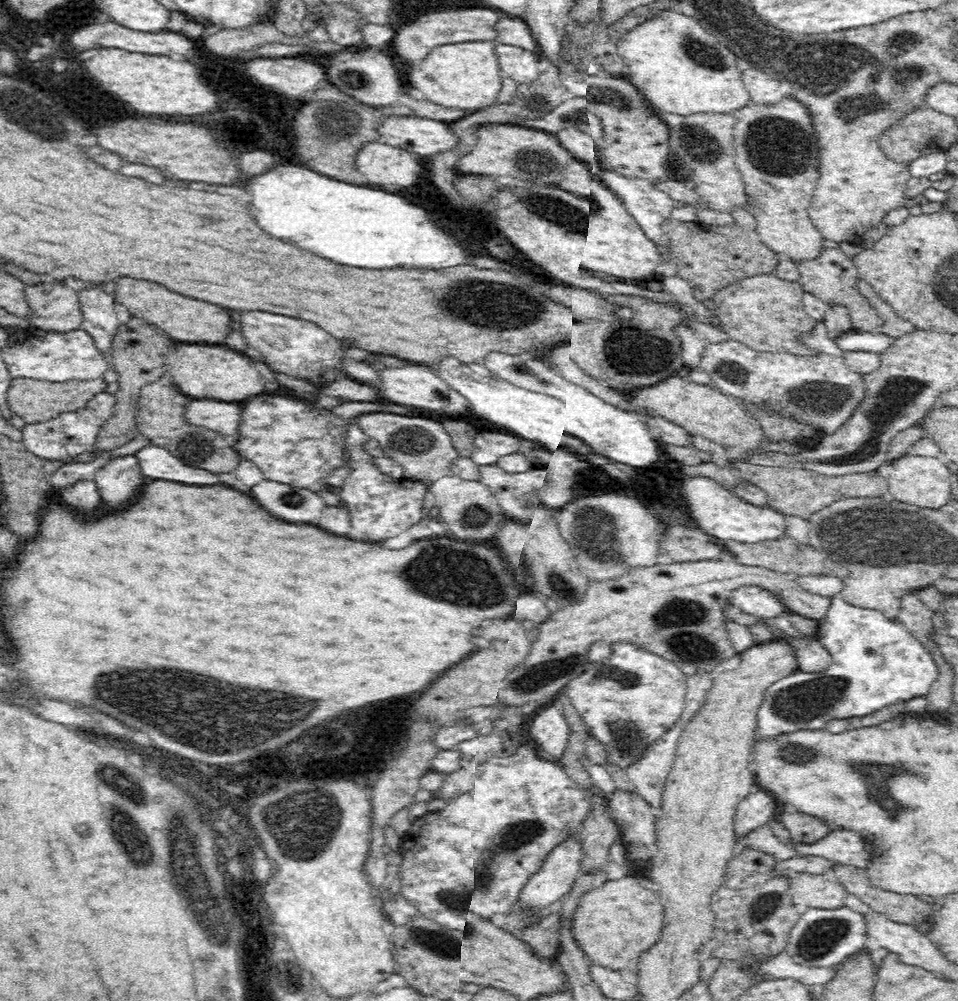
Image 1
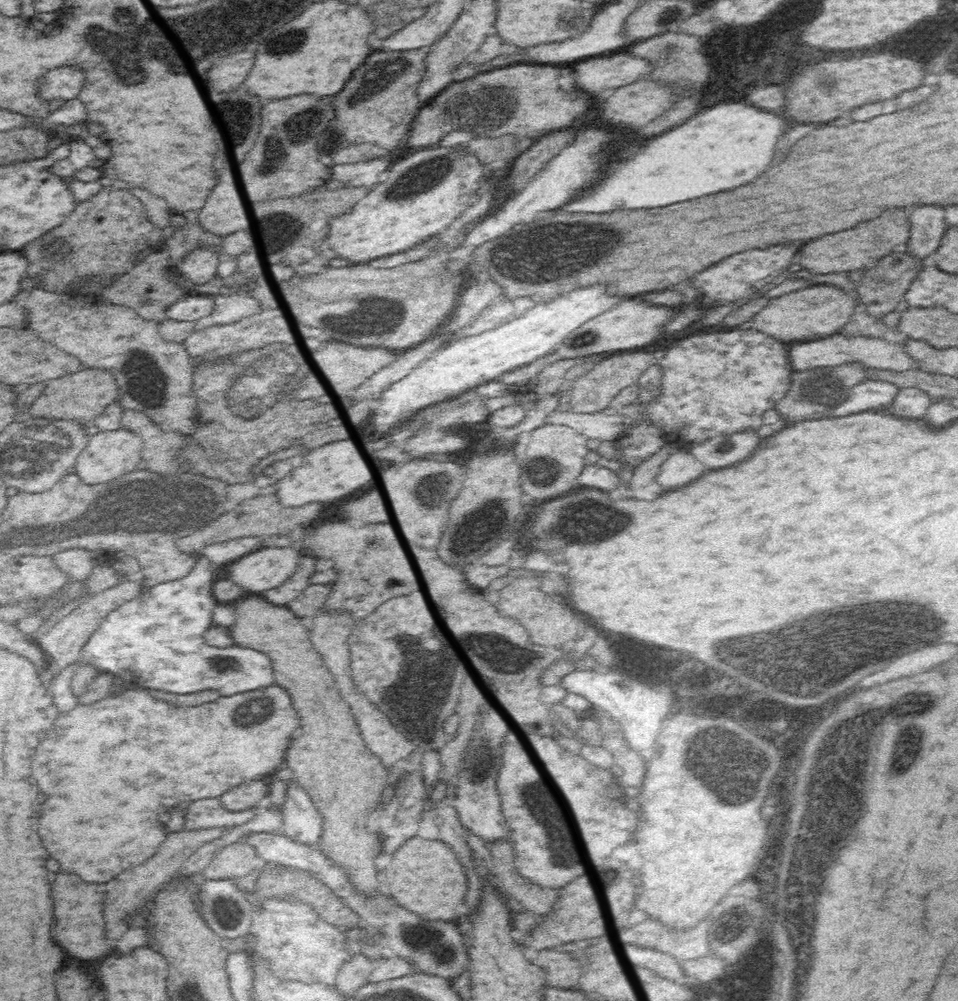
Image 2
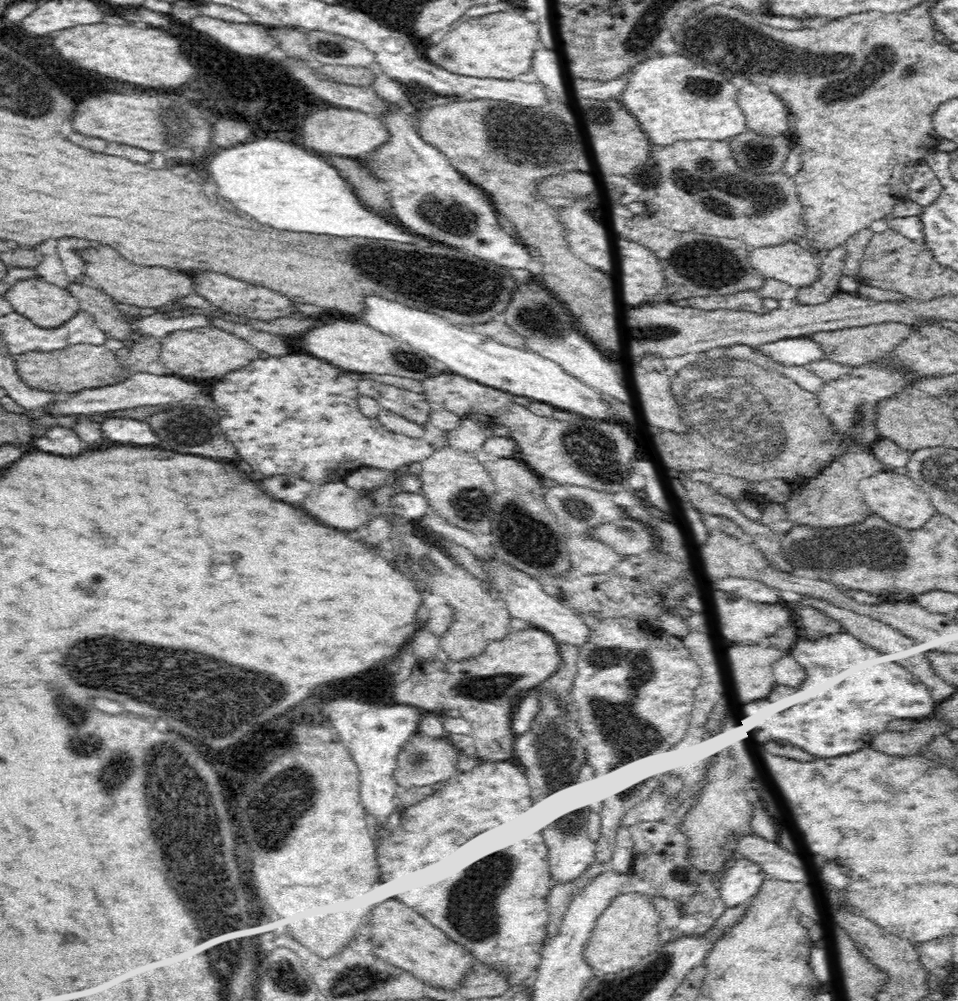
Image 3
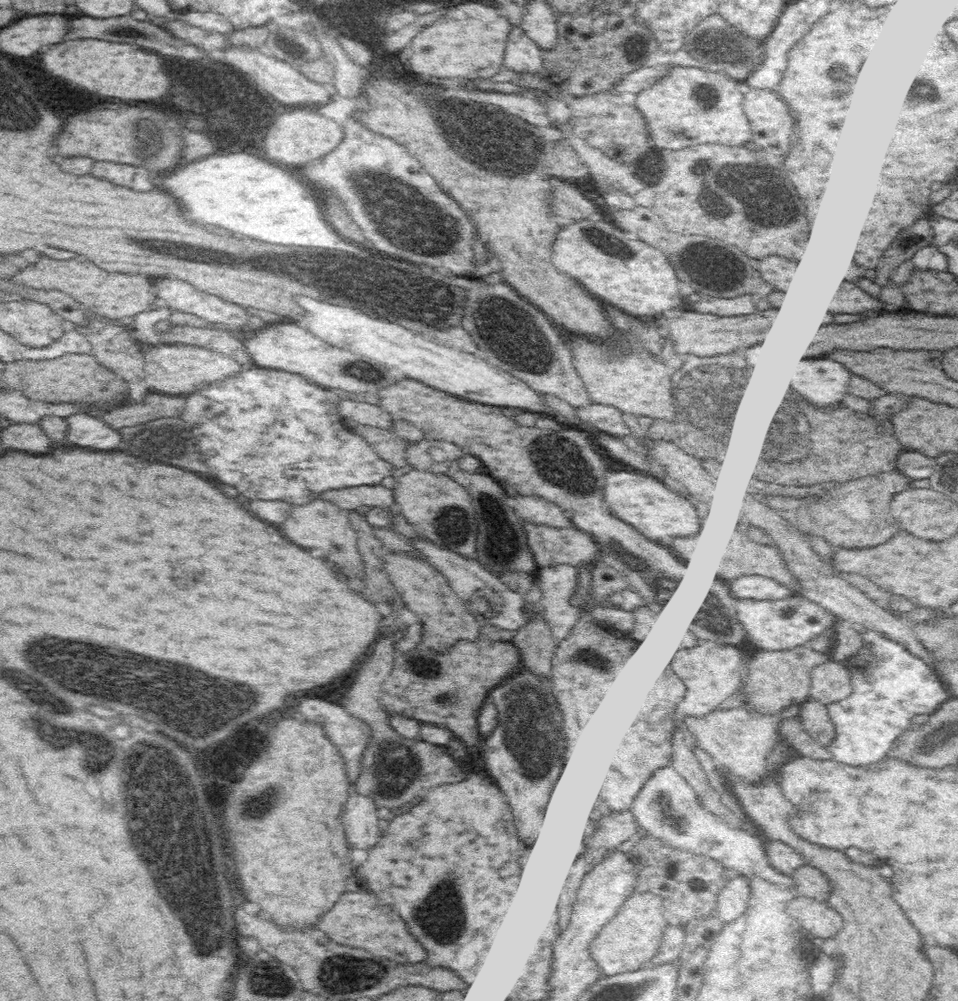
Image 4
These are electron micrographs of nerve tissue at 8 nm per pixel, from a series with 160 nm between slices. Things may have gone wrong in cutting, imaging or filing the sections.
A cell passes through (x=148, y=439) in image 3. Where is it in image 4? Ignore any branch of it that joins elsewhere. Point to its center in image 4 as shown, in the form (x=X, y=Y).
(x=84, y=431)

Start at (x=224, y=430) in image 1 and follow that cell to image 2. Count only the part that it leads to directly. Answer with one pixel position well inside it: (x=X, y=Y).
(x=875, y=354)

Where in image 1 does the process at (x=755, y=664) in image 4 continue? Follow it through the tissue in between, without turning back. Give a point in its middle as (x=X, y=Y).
(x=710, y=776)

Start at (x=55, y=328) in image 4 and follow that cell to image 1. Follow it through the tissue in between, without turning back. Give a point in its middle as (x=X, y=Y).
(x=53, y=309)

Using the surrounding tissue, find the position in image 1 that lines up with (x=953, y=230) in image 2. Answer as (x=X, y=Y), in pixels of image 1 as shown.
(x=58, y=297)

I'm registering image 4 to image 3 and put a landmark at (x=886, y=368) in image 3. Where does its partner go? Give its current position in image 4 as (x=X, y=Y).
(x=921, y=385)

